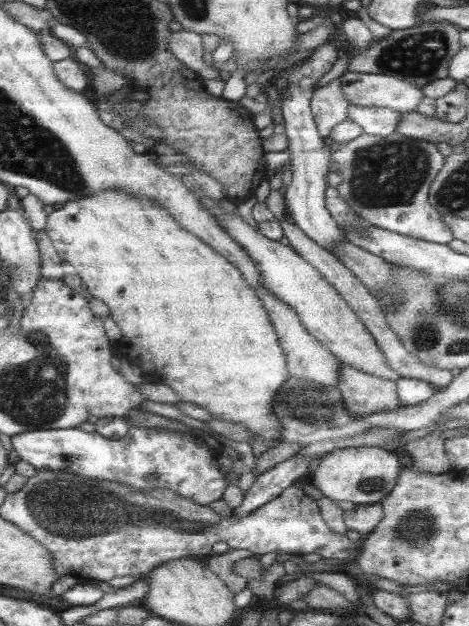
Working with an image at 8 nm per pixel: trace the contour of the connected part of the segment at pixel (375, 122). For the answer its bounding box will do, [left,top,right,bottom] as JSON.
[347,105,399,137]

